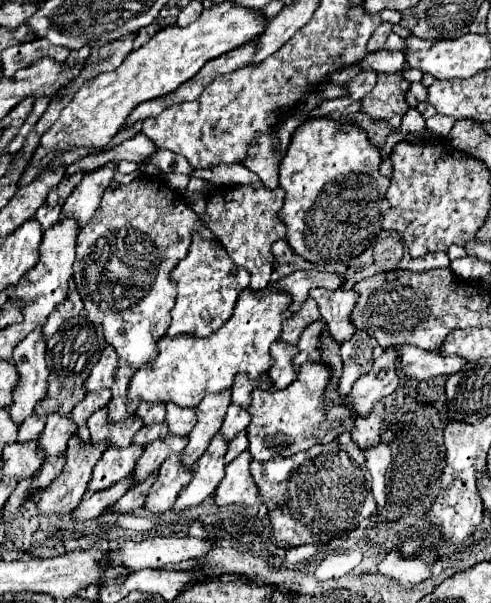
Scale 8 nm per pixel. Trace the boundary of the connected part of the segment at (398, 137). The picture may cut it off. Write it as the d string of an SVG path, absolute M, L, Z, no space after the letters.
M408 109L406 111L406 115L404 115L404 119L402 119L402 125L398 127L398 133L394 133L394 135L390 135L388 137L388 141L386 141L386 149L382 151L382 153L388 153L388 151L392 151L392 147L396 145L396 143L400 143L408 133L416 133L416 131L424 131L426 129L426 125L424 125L424 117L418 113L418 109Z

